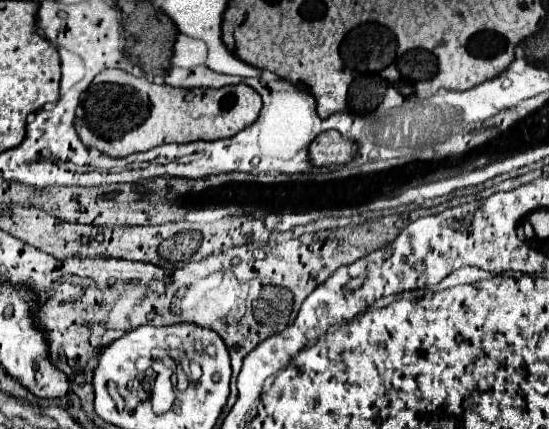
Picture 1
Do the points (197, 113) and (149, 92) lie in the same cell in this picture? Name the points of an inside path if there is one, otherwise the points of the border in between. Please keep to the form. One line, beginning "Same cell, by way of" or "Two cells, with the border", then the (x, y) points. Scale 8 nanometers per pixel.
Same cell, by way of (171, 113)

